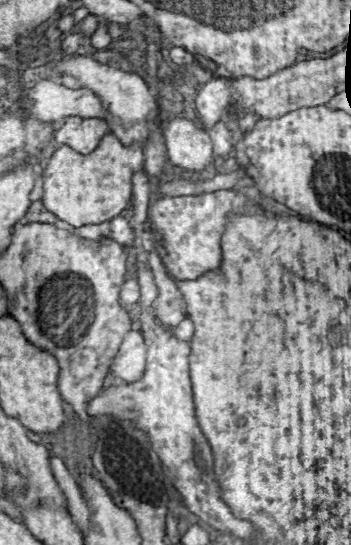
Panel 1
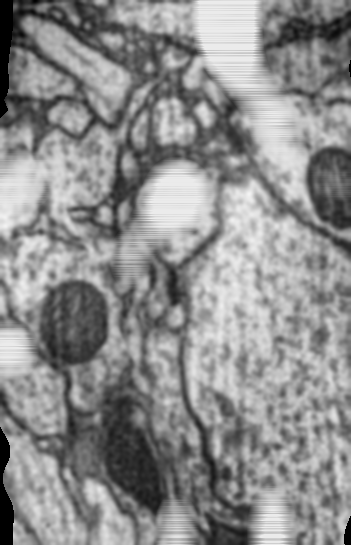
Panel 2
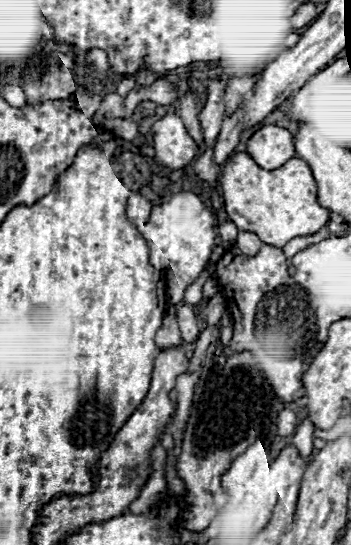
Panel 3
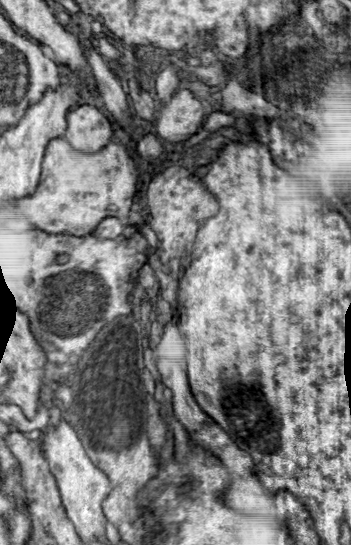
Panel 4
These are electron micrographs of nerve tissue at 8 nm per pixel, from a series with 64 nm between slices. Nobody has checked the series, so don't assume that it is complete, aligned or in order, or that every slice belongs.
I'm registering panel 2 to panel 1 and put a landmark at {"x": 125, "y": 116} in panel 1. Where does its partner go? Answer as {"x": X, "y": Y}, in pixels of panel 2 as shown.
{"x": 110, "y": 104}

